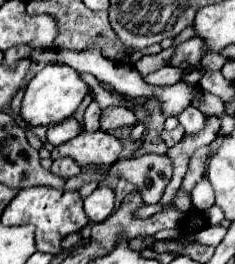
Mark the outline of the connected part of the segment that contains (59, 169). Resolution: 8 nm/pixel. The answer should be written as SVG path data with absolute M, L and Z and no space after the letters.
M60 158L60 160L54 160L54 164L52 164L52 168L50 168L54 174L58 174L58 176L64 176L64 178L68 178L68 176L76 176L78 172L80 172L80 166L72 160L72 158Z

